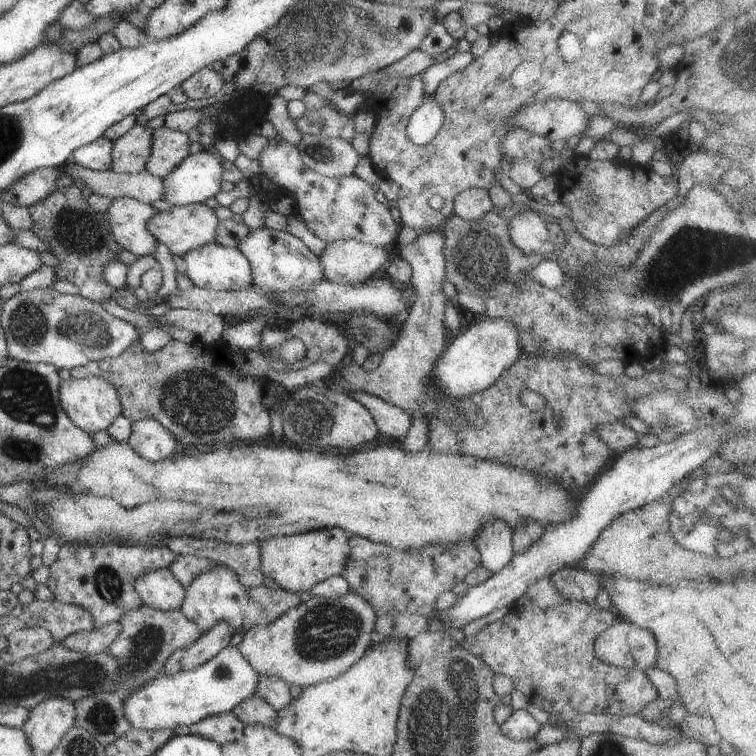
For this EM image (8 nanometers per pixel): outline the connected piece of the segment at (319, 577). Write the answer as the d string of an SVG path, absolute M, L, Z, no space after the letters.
M326 528L267 539L259 543L261 572L286 591L298 594L310 591L318 582L342 575L350 553L349 538L340 528Z

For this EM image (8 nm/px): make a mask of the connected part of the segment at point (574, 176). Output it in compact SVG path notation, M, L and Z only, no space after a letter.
M569 157L559 168L557 176L558 190L560 191L560 202L564 203L571 212L571 220L577 231L591 243L605 247L619 243L639 222L651 215L657 208L667 204L671 198L676 196L679 182L674 175L663 176L649 169L649 166L626 164L624 161L593 161L590 157Z

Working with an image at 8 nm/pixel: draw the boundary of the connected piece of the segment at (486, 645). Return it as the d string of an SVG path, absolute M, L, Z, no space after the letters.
M565 600L564 603L547 609L536 605L511 607L510 612L498 622L484 626L474 636L465 637L461 646L480 658L494 674L510 678L514 688L526 695L528 703L545 710L558 720L575 721L581 714L638 715L659 694L648 675L641 670L615 667L602 662L595 655L595 640L598 635L612 626L617 614L612 609L600 608L595 602Z

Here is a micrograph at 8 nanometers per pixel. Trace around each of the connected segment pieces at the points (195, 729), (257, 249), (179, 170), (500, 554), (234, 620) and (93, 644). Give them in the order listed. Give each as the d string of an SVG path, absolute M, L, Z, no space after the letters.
M231 712L213 715L190 726L190 735L208 738L222 745L243 738L245 725Z
M267 227L252 230L237 248L250 262L253 284L266 292L298 292L325 280L319 257L300 238L287 231L276 231Z
M206 148L189 155L163 178L165 190L161 199L174 206L204 203L214 197L221 191L222 159Z
M488 519L474 539L474 544L481 557L481 566L490 573L498 573L514 557L513 532L503 521Z
M214 564L212 569L200 574L184 590L185 598L180 610L185 618L200 628L201 634L210 630L218 622L228 622L233 633L243 632L243 612L248 605L247 589L230 568Z
M114 622L102 628L94 628L90 632L76 632L64 638L60 644L72 652L94 655L108 649L114 638L120 634L120 622Z

